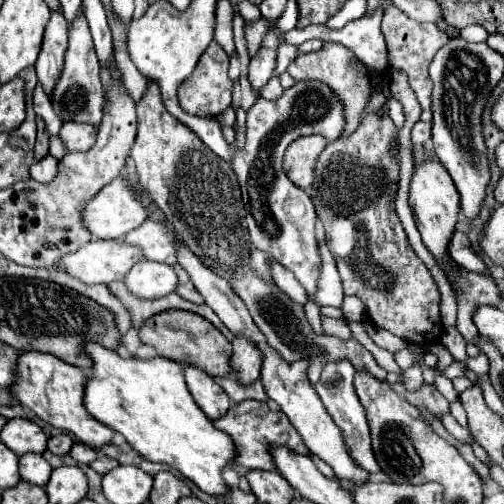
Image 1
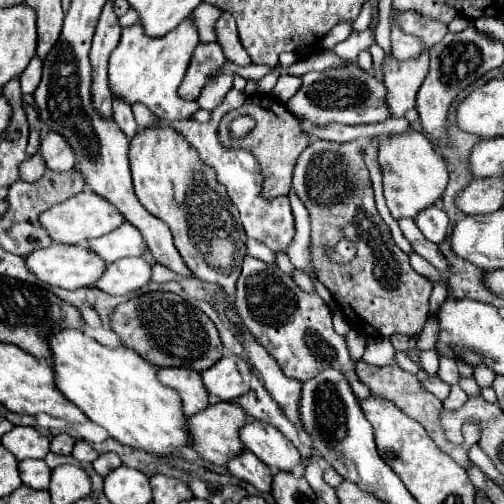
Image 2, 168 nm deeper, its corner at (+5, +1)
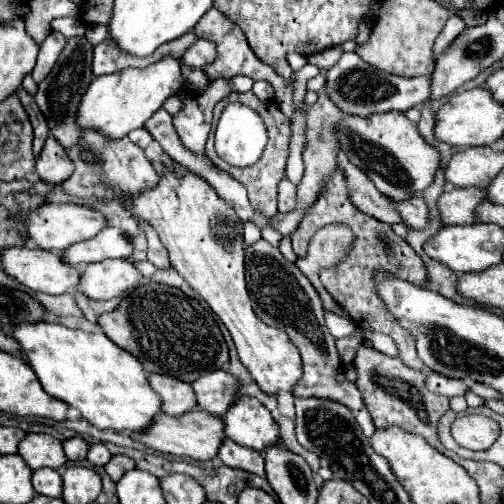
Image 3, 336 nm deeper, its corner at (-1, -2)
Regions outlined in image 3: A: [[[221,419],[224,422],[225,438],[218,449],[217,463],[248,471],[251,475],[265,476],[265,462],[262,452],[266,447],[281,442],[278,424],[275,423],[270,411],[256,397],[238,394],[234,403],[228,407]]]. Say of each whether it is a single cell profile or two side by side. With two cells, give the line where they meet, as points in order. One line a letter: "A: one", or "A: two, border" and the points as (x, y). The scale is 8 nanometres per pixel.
A: two, border (225, 437), (227, 436), (242, 446), (252, 448), (261, 453)

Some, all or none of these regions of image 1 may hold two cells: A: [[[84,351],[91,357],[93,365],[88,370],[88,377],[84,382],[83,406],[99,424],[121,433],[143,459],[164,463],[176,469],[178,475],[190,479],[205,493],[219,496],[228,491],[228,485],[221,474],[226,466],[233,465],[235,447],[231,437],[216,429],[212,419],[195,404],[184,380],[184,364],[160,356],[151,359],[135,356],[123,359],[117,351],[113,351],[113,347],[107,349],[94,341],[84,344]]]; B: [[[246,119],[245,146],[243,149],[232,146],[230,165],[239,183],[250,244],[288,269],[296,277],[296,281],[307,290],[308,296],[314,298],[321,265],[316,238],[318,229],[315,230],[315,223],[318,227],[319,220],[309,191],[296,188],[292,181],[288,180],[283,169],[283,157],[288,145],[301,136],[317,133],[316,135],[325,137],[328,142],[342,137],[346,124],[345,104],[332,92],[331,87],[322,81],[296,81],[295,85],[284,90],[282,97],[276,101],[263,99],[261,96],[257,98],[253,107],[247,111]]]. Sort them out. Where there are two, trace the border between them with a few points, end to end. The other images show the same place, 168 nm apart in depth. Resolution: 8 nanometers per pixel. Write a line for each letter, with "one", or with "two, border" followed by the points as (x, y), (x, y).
A: one
B: one

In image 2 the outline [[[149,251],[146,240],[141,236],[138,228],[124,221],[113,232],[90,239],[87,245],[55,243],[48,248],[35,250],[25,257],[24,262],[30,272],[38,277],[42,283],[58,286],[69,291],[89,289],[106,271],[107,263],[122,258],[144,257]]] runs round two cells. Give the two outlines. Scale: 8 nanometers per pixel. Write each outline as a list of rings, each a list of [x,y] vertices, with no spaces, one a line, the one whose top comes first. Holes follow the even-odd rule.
[[[127,221],[113,232],[87,241],[87,248],[107,263],[122,258],[144,257],[149,251],[141,232]]]
[[[55,243],[48,248],[35,250],[25,257],[24,262],[30,272],[38,277],[42,283],[58,286],[69,291],[89,289],[106,271],[107,262],[95,255],[87,248],[87,245]]]

